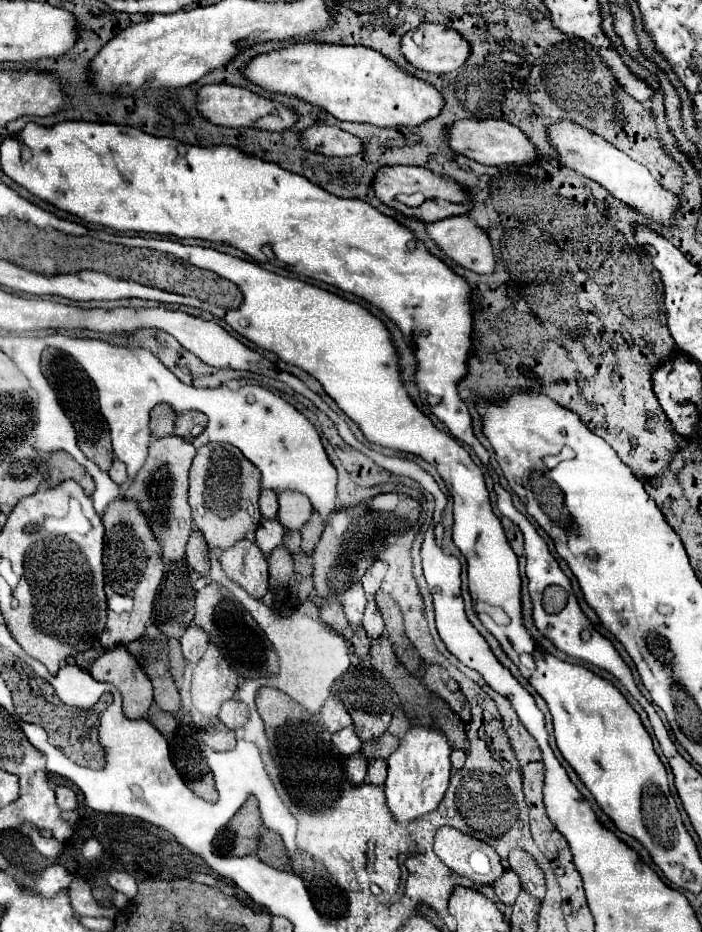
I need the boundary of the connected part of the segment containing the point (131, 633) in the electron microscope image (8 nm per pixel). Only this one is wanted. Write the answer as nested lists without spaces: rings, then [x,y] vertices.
[[[118,499],[114,501],[106,513],[102,515],[106,535],[104,535],[104,575],[106,575],[106,595],[122,595],[130,597],[132,609],[124,613],[108,611],[108,623],[102,633],[102,645],[104,649],[112,647],[124,647],[138,637],[144,635],[146,625],[152,615],[152,601],[156,595],[156,589],[162,581],[164,563],[160,557],[160,545],[152,535],[152,529],[144,517],[144,513],[136,507],[132,501]]]

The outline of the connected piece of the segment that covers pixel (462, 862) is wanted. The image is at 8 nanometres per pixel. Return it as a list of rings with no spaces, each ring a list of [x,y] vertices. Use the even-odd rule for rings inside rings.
[[[440,827],[436,831],[434,853],[448,869],[480,885],[492,885],[504,873],[500,857],[490,845],[454,827]]]

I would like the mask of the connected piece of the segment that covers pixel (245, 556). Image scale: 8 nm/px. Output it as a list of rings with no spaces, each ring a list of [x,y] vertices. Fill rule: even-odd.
[[[244,539],[238,545],[222,551],[220,563],[230,581],[238,583],[254,599],[268,593],[268,563],[256,543]]]

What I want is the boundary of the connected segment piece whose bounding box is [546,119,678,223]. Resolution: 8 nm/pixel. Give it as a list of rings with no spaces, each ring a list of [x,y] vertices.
[[[558,119],[554,121],[548,129],[548,139],[552,145],[552,151],[556,153],[558,161],[576,173],[600,183],[606,191],[610,191],[616,199],[636,207],[638,211],[654,217],[658,223],[672,223],[676,209],[678,209],[678,197],[670,191],[666,191],[652,175],[650,171],[630,159],[626,153],[616,149],[612,143],[608,143],[604,137],[598,133],[592,133],[590,129],[568,121],[568,119]]]

